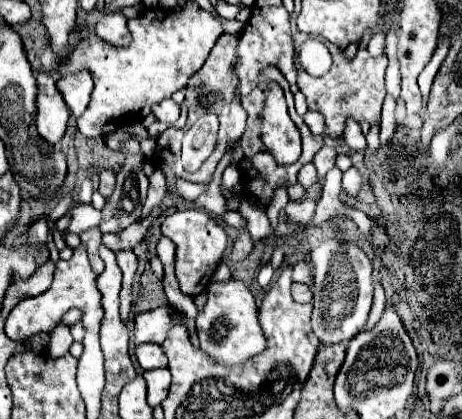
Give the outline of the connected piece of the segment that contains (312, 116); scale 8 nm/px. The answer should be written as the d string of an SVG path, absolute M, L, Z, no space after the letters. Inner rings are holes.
M308 111L308 113L304 115L304 121L306 121L306 125L310 127L312 133L316 133L316 135L326 135L324 117L322 117L318 111Z

